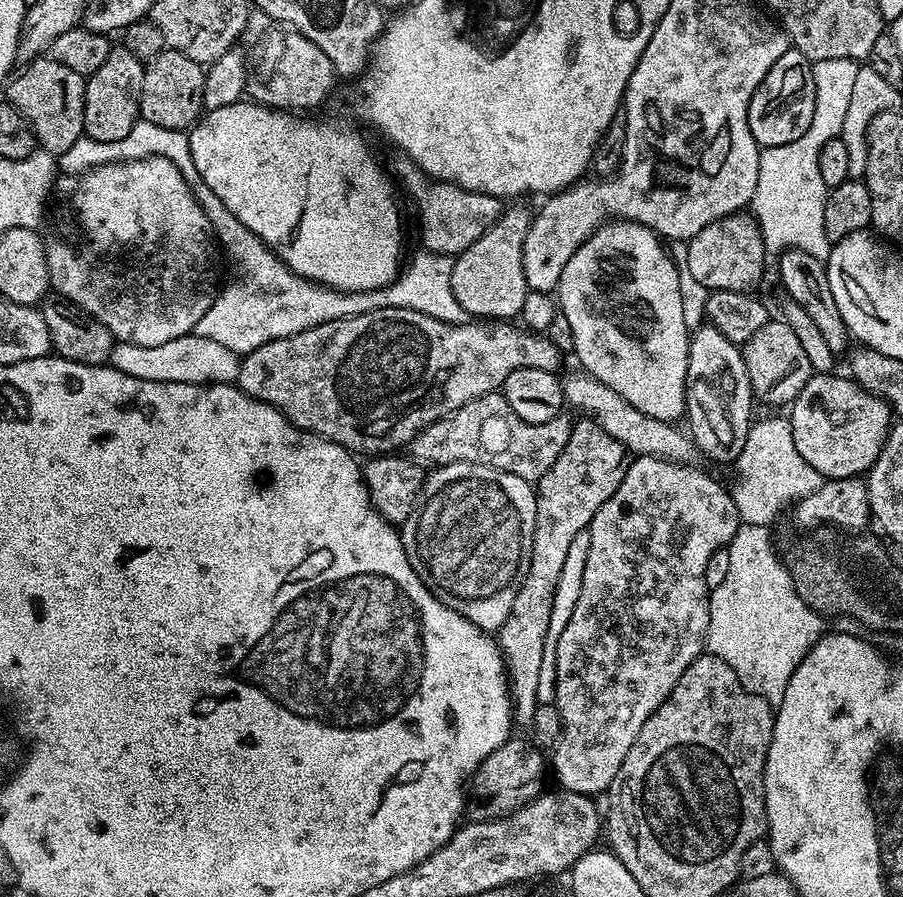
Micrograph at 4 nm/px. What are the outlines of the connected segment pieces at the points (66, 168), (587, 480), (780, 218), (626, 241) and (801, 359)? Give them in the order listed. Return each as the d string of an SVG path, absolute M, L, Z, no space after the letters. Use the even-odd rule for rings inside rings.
M140 119L125 138L118 139L116 142L99 142L98 139L91 139L83 135L77 142L74 142L74 145L70 146L69 150L57 157L57 167L63 175L66 173L80 176L98 165L112 164L114 161L143 160L148 156L159 155L166 155L175 162L182 176L186 178L187 184L192 188L194 198L202 206L206 218L210 218L213 229L218 233L219 247L223 251L225 248L240 263L240 280L226 285L225 288L223 285L219 289L216 301L212 303L210 310L206 310L206 314L202 314L202 318L199 319L195 335L210 338L210 342L219 342L231 352L247 354L258 350L258 346L271 340L293 336L302 330L318 326L322 322L350 318L375 308L409 308L410 310L418 310L422 314L430 314L430 318L444 320L447 324L458 324L465 319L466 313L458 302L458 298L454 296L454 290L450 284L453 257L443 256L437 252L420 250L420 253L409 264L407 261L406 267L395 280L391 280L384 288L375 288L368 292L337 292L334 288L327 288L324 284L308 280L305 276L299 276L297 272L290 270L288 263L281 260L273 249L264 244L262 238L258 238L258 234L254 234L254 230L242 226L242 222L238 222L238 218L234 218L234 214L230 214L230 210L226 210L226 206L222 206L222 198L218 198L218 194L214 194L214 190L210 190L210 186L206 186L206 182L202 182L202 176L194 165L193 154L190 152L188 132L183 129L157 126L152 122Z
M580 418L584 420L576 420L572 425L572 433L570 438L566 442L566 446L562 450L562 454L558 454L558 458L554 458L554 466L550 466L550 470L546 470L546 474L542 474L542 478L535 481L534 487L536 489L536 518L534 520L534 550L532 551L532 557L530 558L530 570L526 574L526 578L517 597L514 598L514 606L510 610L508 615L508 621L498 630L498 643L500 645L500 651L504 653L504 667L508 674L508 690L512 697L512 715L515 723L528 724L536 716L536 708L538 709L538 674L542 674L542 658L544 657L544 639L548 633L548 626L550 622L550 610L554 608L554 590L558 588L558 577L562 574L562 565L566 562L566 553L570 550L570 542L574 542L574 538L578 536L580 532L585 531L588 525L592 523L594 514L598 514L598 510L604 505L610 497L614 494L614 490L618 490L618 486L622 482L622 478L626 474L628 464L624 455L626 455L626 449L624 445L620 444L611 436L606 434L600 429L600 425L591 418Z
M826 58L815 61L811 67L813 82L816 84L814 122L810 122L810 130L806 130L802 138L786 142L786 146L774 146L761 151L758 186L754 190L750 212L755 217L765 249L769 253L779 254L789 248L797 248L806 250L806 254L814 254L814 258L827 261L834 243L826 234L824 221L826 198L830 190L826 182L822 182L818 154L822 154L822 146L826 146L826 142L840 135L861 65L850 58Z
M617 220L605 222L597 228L593 236L574 254L574 258L570 258L570 262L566 262L566 270L562 270L560 282L558 285L558 308L566 318L566 322L570 322L570 331L574 334L574 346L572 352L574 356L580 359L579 367L587 372L589 376L593 376L595 380L601 380L606 386L610 386L610 390L614 390L618 394L622 394L622 398L626 398L626 402L630 402L630 406L634 406L642 414L654 418L655 420L666 420L676 422L685 415L688 398L688 341L690 339L690 327L684 321L684 288L682 278L678 274L678 266L676 265L676 256L668 253L669 245L665 243L662 237L654 230L650 230L646 226L636 224L632 220Z
M773 319L754 338L743 345L744 361L746 362L752 390L757 401L765 400L768 404L791 405L798 398L802 386L814 375L810 366L810 358L806 358L806 350L802 350L802 342L794 335L794 330L784 323L783 319Z

